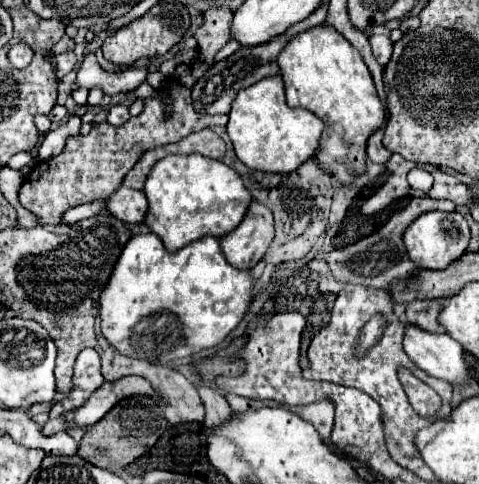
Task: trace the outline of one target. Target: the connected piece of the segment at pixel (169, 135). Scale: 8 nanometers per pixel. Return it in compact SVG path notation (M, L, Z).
M165 78L159 94L159 98L145 98L143 112L135 118L129 118L123 126L93 122L93 128L87 136L67 138L67 146L59 156L43 160L29 172L21 186L19 202L29 212L39 216L41 224L59 224L65 210L79 204L105 200L111 190L117 190L117 186L123 182L123 176L133 168L141 152L177 142L177 138L185 138L191 132L227 124L227 114L197 114L191 104L191 86L181 84L177 78Z

